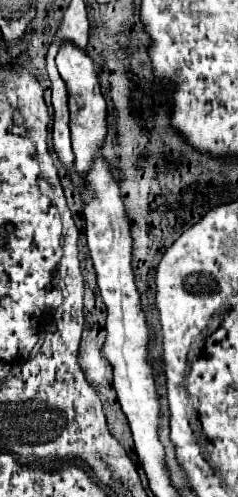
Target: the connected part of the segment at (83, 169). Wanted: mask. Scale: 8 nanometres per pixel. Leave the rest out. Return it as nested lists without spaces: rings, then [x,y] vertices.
[[[63,42],[59,52],[57,52],[57,68],[61,78],[67,84],[67,94],[69,94],[69,110],[71,110],[71,140],[73,140],[73,152],[75,152],[75,168],[81,176],[87,174],[95,154],[101,150],[105,134],[107,134],[107,108],[105,108],[105,98],[101,94],[101,84],[99,76],[95,70],[95,64],[87,50]]]

